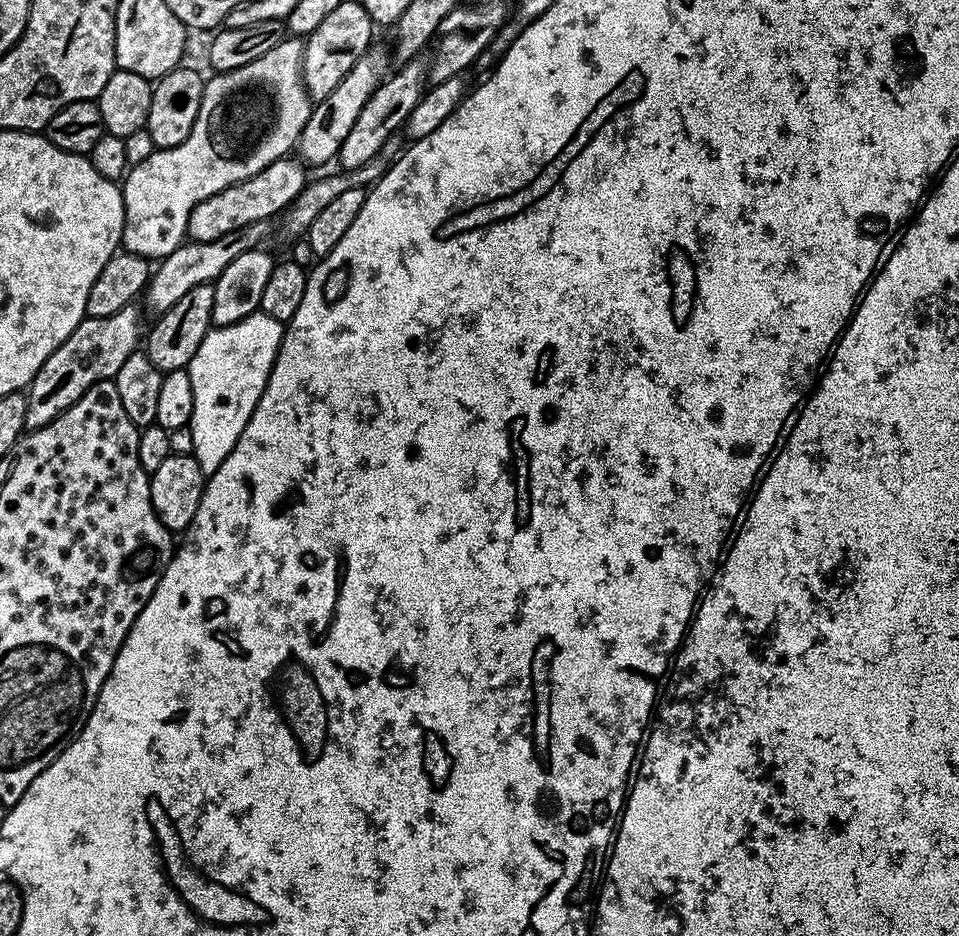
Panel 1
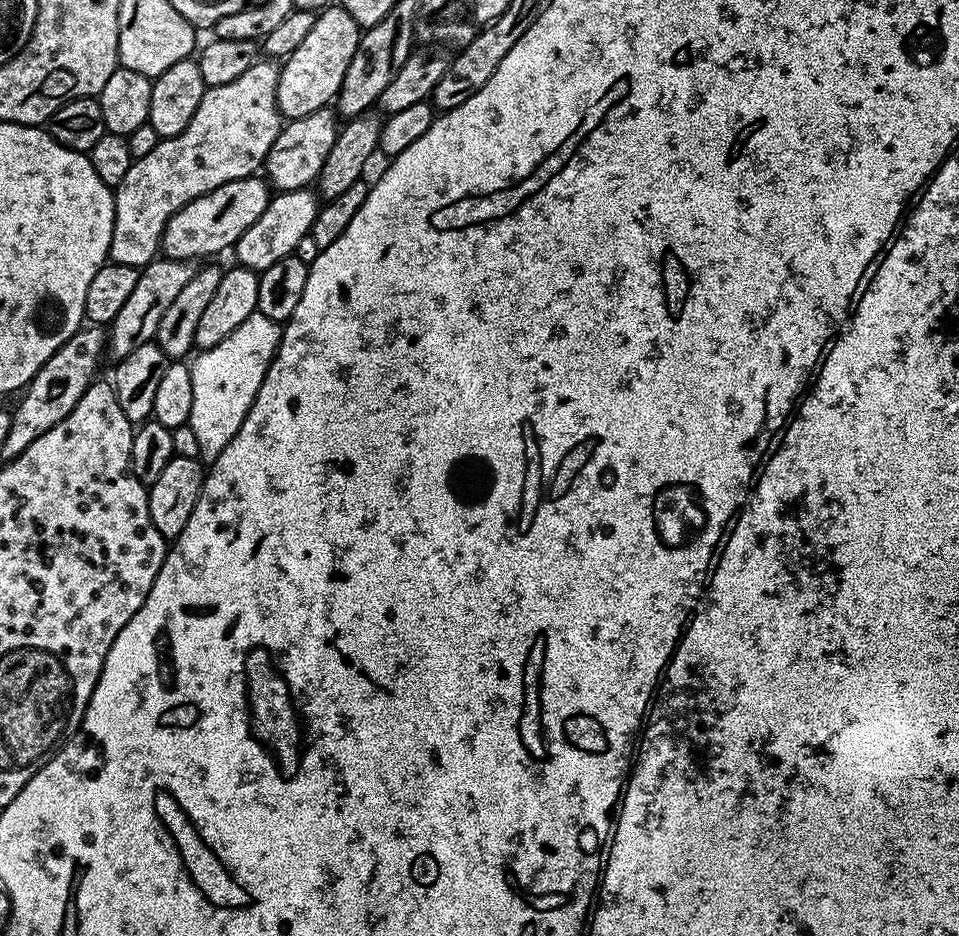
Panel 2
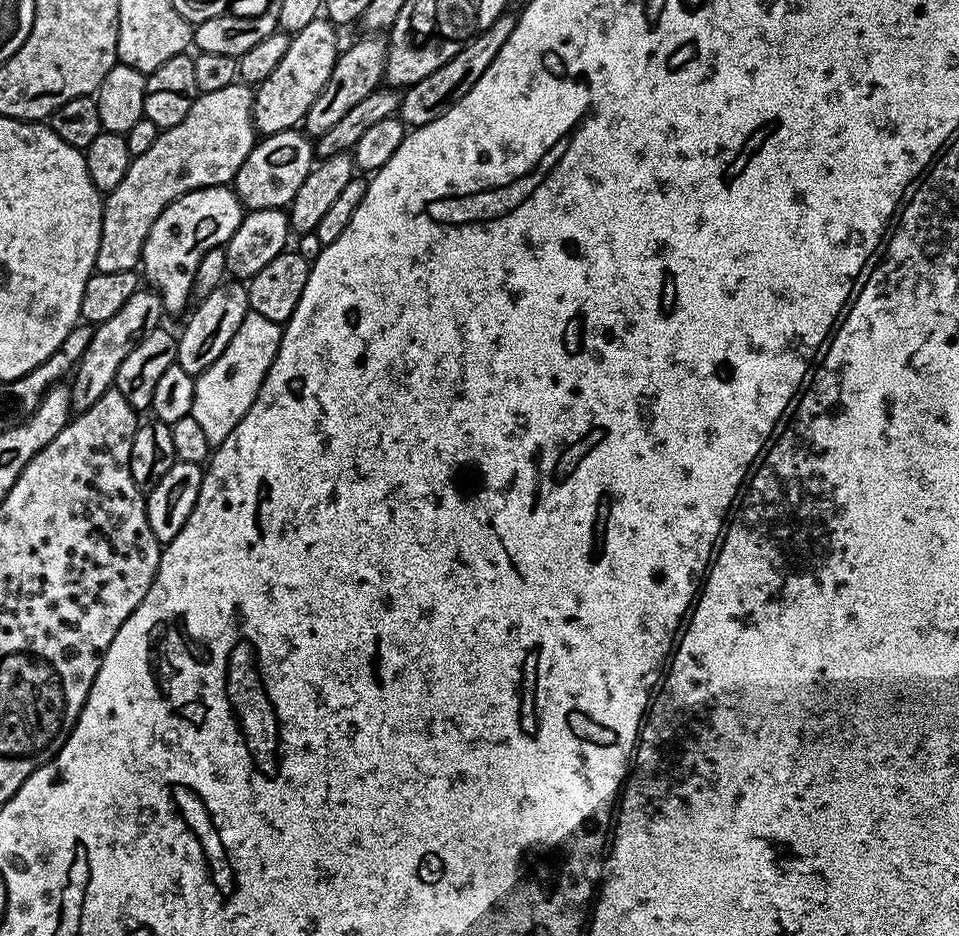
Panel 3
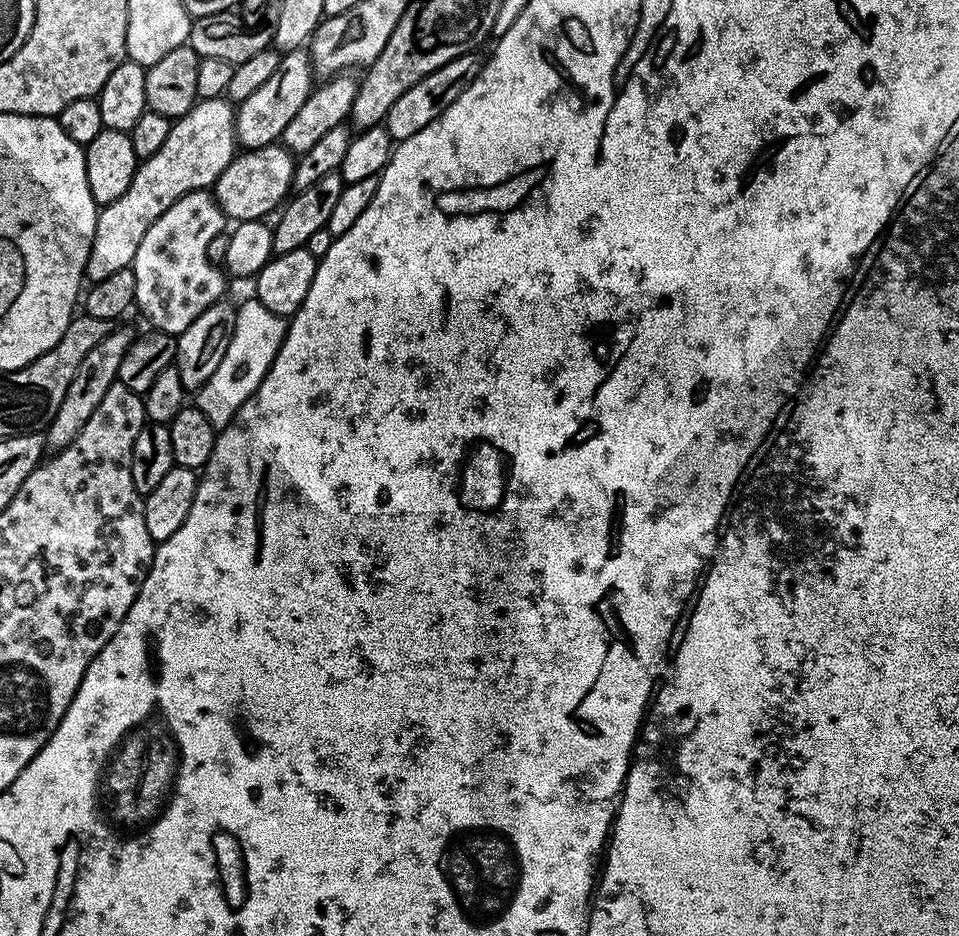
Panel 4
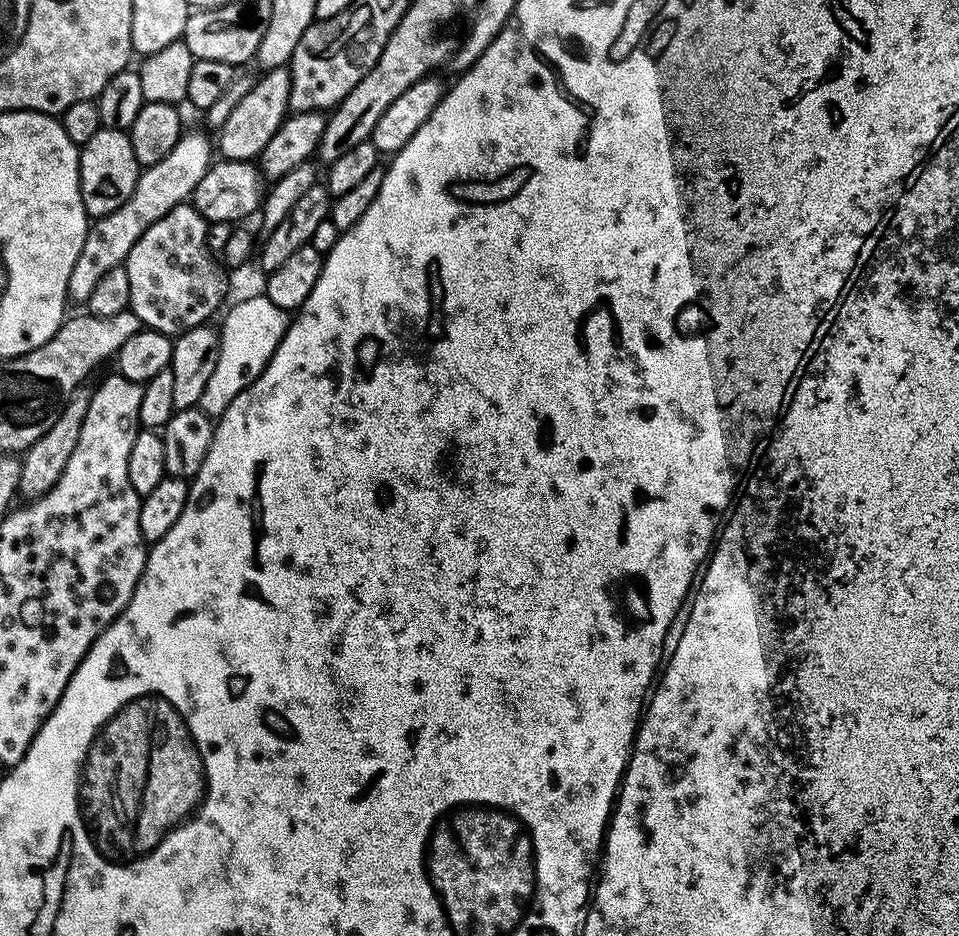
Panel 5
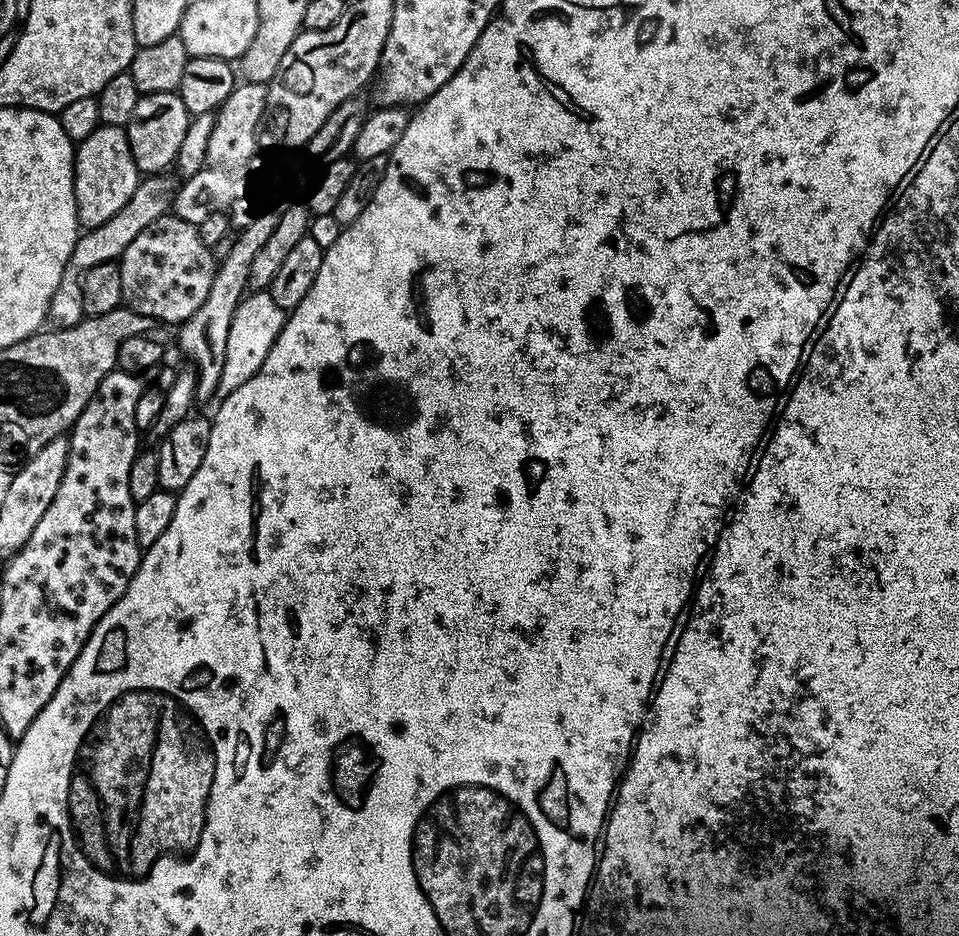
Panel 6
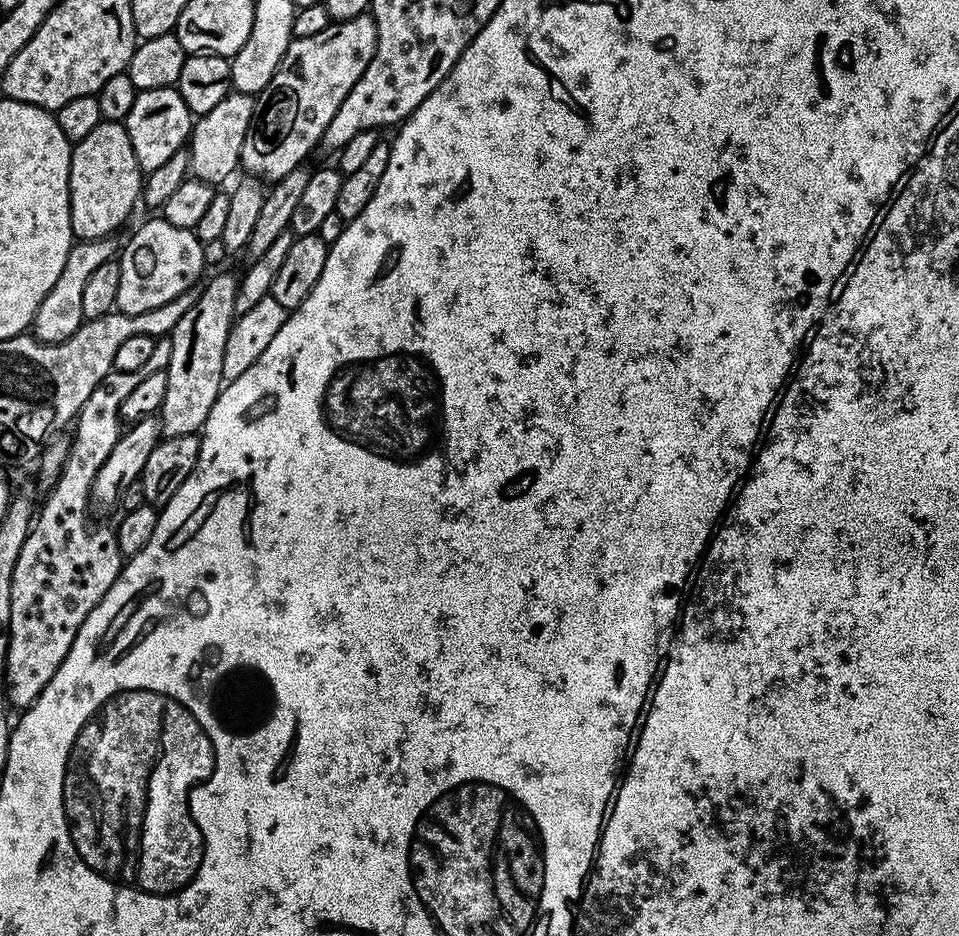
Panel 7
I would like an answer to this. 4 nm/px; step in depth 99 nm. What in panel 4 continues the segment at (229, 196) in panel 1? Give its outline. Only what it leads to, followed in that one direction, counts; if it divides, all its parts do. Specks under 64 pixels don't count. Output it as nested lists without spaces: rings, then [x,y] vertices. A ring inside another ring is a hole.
[[[201,190],[178,198],[178,202],[174,202],[174,206],[170,206],[170,210],[166,210],[166,214],[162,214],[162,218],[158,218],[150,230],[146,230],[146,238],[142,238],[138,254],[134,254],[131,270],[136,291],[135,307],[140,308],[141,314],[152,323],[149,325],[155,331],[178,337],[204,310],[225,299],[225,273],[206,254],[206,246],[210,246],[210,241],[225,228],[226,217],[216,205],[215,195],[211,191]]]

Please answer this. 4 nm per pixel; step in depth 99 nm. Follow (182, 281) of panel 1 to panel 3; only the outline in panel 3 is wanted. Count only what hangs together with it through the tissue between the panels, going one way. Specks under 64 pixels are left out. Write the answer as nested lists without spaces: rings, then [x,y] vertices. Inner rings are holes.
[[[138,290],[130,294],[130,299],[123,304],[122,310],[118,310],[118,314],[114,314],[114,318],[106,318],[106,322],[92,328],[90,346],[86,346],[70,376],[73,413],[85,412],[90,406],[94,406],[94,402],[98,402],[98,398],[102,398],[102,394],[106,394],[106,390],[115,385],[118,366],[122,366],[126,354],[130,354],[133,346],[146,333],[161,327],[160,316],[163,317],[165,311],[160,304],[160,296],[155,290],[144,291]]]

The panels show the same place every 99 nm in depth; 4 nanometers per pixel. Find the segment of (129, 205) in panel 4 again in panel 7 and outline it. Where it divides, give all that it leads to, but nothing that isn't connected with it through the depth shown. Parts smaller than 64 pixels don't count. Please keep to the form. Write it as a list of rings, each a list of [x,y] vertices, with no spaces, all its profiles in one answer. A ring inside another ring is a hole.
[[[105,238],[103,240],[82,240],[73,243],[70,254],[66,254],[66,266],[62,266],[62,274],[58,274],[58,282],[50,286],[50,294],[42,298],[42,306],[38,306],[36,317],[32,319],[30,325],[31,335],[43,342],[43,344],[57,344],[70,334],[74,334],[80,329],[85,318],[82,314],[82,293],[86,282],[90,279],[90,273],[102,262],[113,259],[118,252],[115,239]]]

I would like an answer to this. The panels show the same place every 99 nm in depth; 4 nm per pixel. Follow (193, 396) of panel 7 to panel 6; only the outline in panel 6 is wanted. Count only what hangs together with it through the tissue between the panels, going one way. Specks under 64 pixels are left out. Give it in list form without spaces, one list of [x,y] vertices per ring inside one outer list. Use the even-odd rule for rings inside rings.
[[[263,210],[250,226],[235,233],[230,254],[216,265],[214,282],[210,282],[210,294],[206,294],[206,302],[202,302],[202,306],[198,306],[198,310],[194,310],[194,314],[190,314],[190,318],[179,325],[180,348],[195,371],[196,395],[200,400],[213,399],[216,396],[216,386],[222,376],[222,362],[226,362],[226,337],[230,335],[234,310],[238,310],[241,300],[249,291],[248,279],[254,254],[262,251],[263,244],[270,239],[270,233],[276,225],[277,213],[270,211]]]

